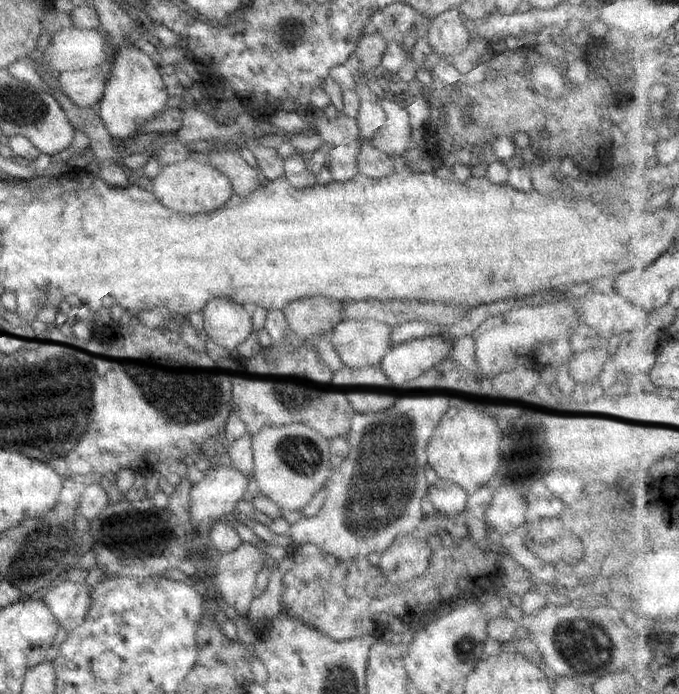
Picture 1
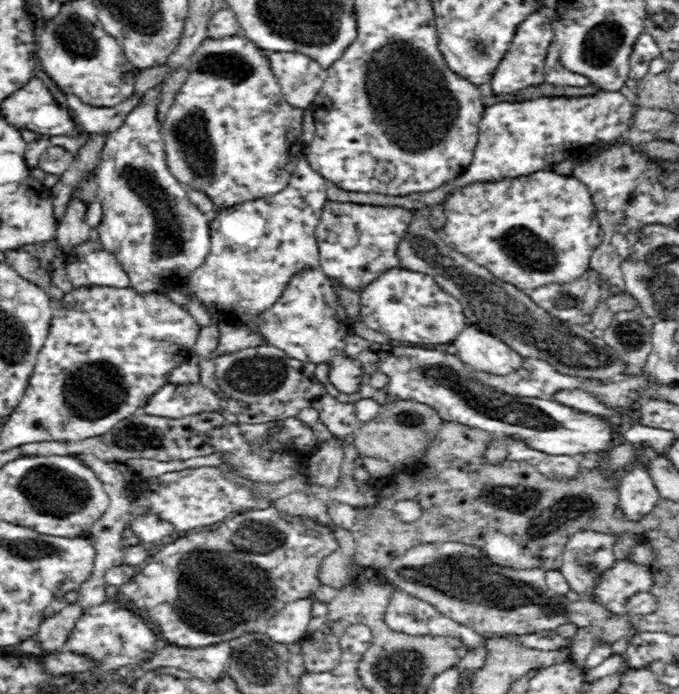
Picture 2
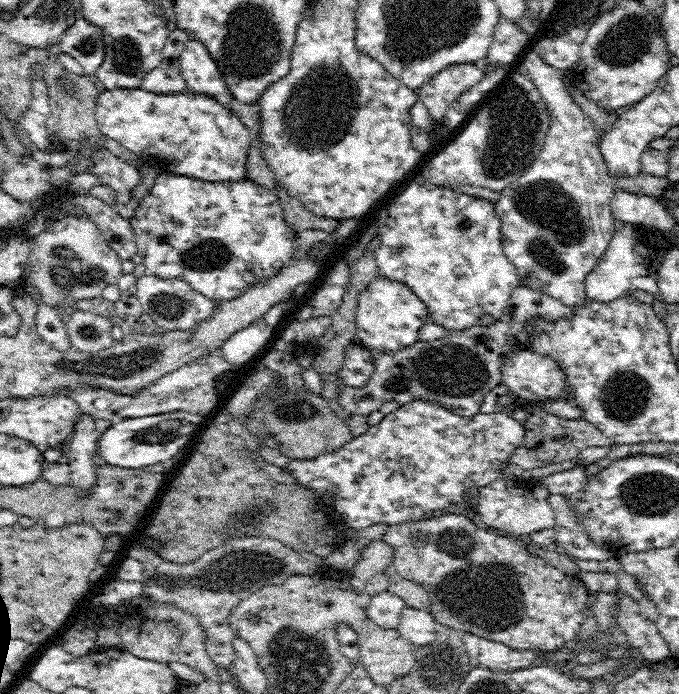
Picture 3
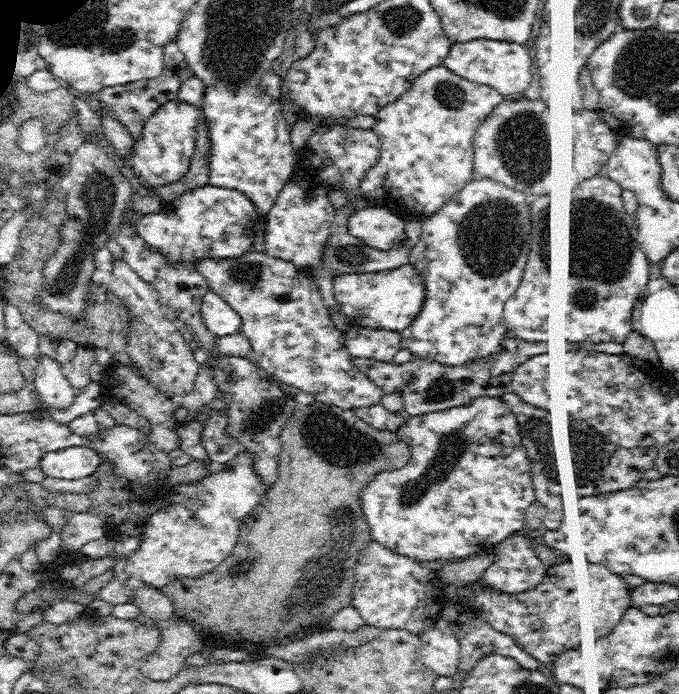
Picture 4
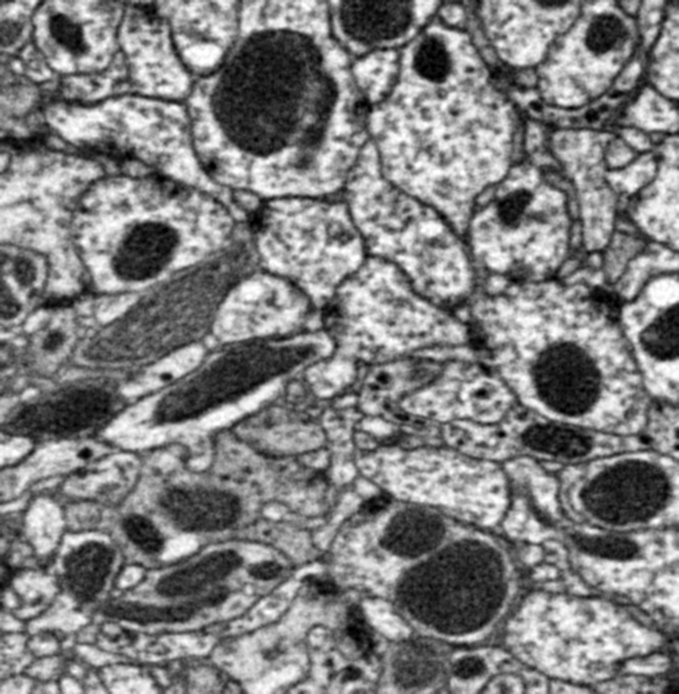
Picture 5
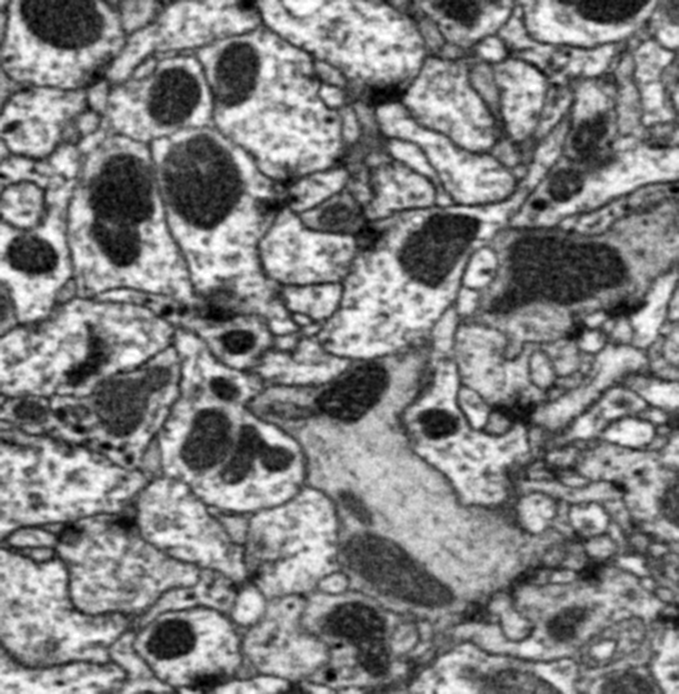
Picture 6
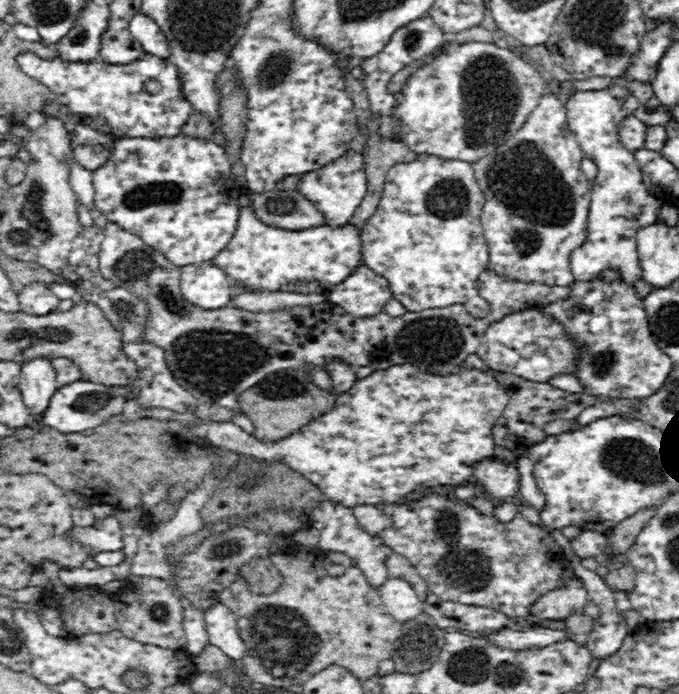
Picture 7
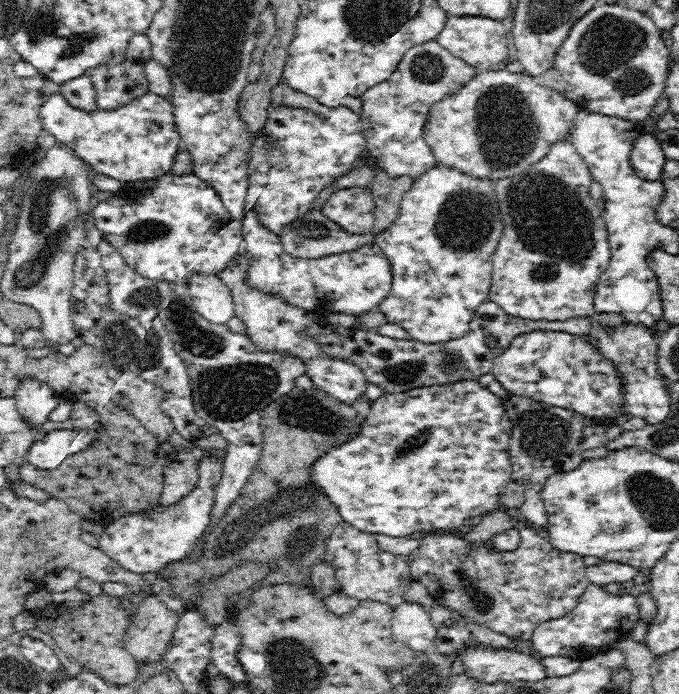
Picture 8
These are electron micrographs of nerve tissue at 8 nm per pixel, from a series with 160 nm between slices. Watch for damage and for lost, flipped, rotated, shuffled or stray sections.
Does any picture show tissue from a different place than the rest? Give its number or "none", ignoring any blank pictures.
1

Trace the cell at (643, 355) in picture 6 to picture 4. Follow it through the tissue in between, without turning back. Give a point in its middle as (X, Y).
(76, 371)

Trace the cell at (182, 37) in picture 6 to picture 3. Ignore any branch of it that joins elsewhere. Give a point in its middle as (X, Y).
(512, 46)

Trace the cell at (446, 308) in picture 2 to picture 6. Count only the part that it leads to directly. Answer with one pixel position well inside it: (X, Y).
(291, 255)

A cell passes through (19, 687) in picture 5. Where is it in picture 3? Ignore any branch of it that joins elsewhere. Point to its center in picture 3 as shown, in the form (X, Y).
(112, 673)

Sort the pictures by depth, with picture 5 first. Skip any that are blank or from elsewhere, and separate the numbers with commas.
5, 2, 3, 7, 8, 4, 6

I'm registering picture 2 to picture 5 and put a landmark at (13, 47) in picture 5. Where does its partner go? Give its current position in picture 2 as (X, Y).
(665, 47)

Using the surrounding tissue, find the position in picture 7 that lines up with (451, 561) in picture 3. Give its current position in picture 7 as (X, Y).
(426, 530)

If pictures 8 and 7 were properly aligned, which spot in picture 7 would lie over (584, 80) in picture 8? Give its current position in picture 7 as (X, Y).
(574, 53)

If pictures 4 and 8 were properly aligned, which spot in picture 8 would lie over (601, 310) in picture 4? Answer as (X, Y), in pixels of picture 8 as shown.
(569, 289)

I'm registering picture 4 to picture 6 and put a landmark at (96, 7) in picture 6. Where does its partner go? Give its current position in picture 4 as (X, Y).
(626, 59)

